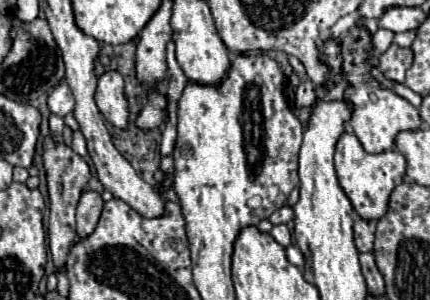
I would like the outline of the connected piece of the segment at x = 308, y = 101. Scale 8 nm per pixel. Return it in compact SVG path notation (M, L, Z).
M303 78L303 82L295 90L295 104L297 106L311 106L315 102L315 84L309 78Z

